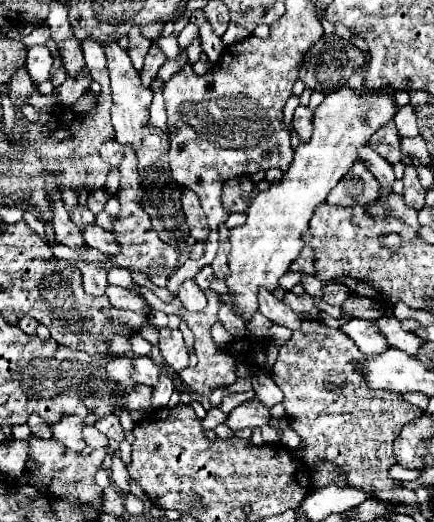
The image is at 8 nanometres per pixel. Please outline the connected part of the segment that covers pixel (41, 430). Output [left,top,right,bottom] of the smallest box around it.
[28,414,52,440]

